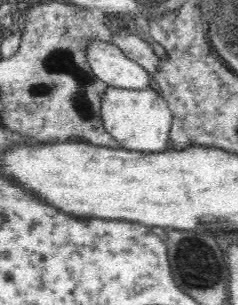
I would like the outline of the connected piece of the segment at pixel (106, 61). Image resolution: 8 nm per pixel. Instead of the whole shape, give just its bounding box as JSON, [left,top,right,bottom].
[86,39,150,88]

